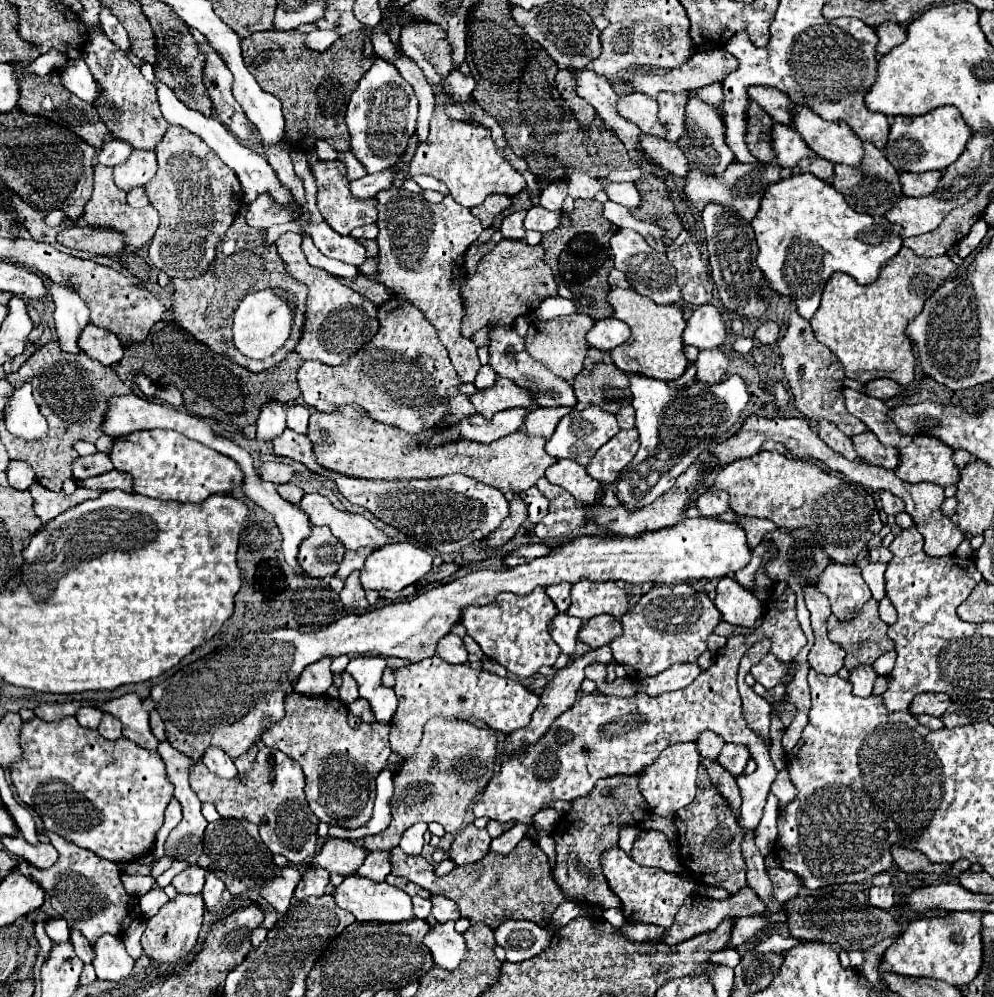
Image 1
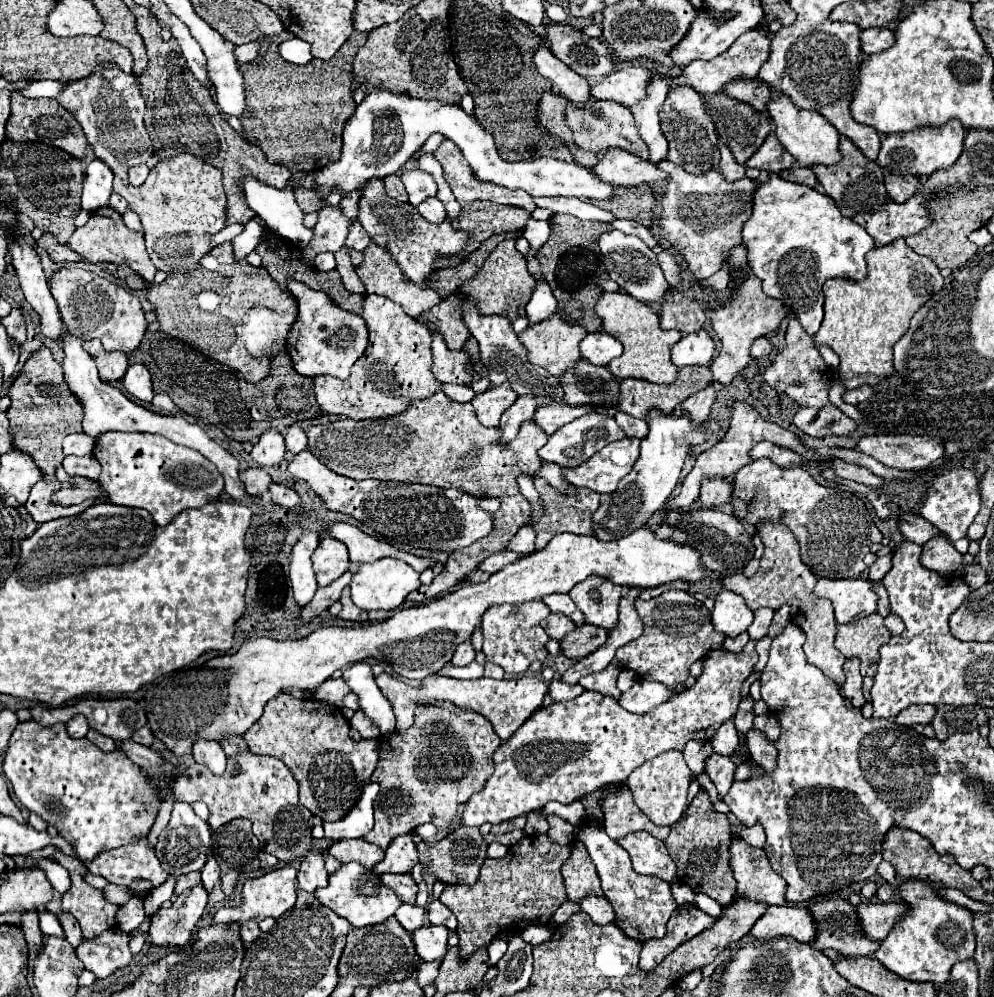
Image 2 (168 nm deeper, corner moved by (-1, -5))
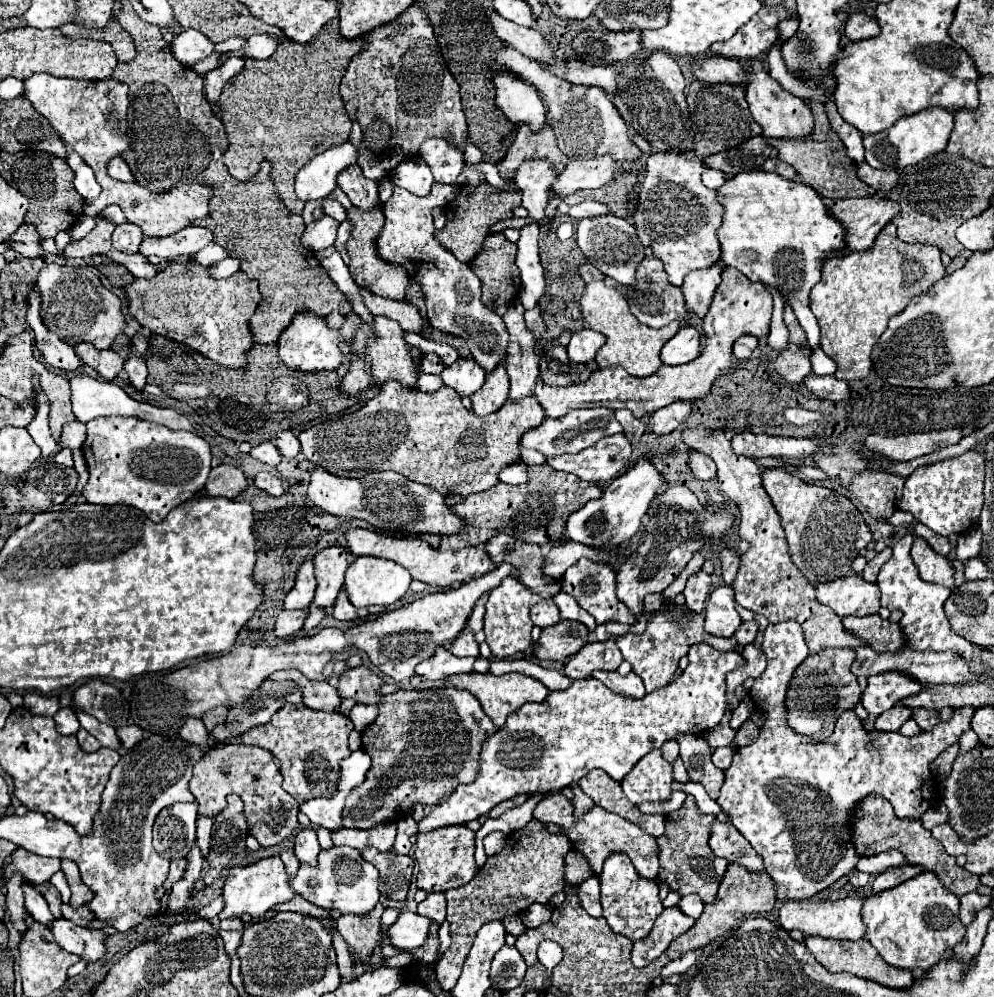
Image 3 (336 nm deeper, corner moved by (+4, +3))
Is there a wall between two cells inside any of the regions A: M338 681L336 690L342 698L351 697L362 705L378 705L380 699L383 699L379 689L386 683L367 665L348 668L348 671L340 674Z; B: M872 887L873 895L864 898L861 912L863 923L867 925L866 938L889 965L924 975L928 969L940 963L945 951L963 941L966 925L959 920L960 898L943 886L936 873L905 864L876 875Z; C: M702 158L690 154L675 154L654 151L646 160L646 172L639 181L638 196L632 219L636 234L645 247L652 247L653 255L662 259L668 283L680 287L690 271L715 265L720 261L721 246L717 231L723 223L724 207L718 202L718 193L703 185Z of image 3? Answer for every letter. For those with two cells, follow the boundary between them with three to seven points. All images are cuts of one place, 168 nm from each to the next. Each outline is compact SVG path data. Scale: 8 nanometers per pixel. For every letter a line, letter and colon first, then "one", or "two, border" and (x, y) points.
A: one
B: two, border (923, 870), (886, 890), (873, 894)
C: one

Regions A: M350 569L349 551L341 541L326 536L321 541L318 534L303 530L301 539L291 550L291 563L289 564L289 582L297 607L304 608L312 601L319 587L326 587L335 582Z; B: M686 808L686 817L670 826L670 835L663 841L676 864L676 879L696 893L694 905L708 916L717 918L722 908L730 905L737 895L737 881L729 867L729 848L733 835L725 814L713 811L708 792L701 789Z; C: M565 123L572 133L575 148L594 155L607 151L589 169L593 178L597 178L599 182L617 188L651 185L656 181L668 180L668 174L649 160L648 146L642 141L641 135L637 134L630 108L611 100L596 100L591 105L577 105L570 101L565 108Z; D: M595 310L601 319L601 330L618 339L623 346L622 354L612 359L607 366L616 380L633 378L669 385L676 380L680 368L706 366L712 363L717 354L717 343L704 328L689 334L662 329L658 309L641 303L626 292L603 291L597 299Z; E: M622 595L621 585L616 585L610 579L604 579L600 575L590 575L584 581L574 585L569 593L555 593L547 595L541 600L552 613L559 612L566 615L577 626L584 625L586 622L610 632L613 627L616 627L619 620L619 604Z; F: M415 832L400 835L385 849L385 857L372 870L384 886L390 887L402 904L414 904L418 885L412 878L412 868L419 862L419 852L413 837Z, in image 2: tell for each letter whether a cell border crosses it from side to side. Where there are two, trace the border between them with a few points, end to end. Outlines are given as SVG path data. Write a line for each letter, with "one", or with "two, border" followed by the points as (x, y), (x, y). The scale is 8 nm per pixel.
A: two, border (319, 540), (310, 557), (318, 587)
B: two, border (696, 894), (703, 892), (711, 896), (722, 907)
C: two, border (607, 151), (615, 147), (623, 148), (629, 153), (648, 160)
D: two, border (683, 334), (670, 350), (670, 360), (679, 369)
E: two, border (567, 593), (583, 614), (585, 621)
F: two, border (409, 872), (384, 872), (378, 876)

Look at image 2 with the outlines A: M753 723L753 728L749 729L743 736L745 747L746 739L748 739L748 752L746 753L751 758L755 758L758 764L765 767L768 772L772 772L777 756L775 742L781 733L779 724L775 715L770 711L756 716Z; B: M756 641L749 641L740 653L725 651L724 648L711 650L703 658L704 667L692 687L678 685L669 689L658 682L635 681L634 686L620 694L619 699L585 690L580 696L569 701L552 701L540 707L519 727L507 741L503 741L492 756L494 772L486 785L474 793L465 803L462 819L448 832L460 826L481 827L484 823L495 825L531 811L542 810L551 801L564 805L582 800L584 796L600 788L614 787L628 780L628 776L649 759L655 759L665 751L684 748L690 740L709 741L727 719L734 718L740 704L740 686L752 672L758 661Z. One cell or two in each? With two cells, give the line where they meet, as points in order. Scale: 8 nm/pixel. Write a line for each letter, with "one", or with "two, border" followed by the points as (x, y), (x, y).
A: two, border (753, 728), (759, 730), (774, 743)
B: two, border (686, 685), (681, 691), (642, 713), (623, 708), (617, 699)

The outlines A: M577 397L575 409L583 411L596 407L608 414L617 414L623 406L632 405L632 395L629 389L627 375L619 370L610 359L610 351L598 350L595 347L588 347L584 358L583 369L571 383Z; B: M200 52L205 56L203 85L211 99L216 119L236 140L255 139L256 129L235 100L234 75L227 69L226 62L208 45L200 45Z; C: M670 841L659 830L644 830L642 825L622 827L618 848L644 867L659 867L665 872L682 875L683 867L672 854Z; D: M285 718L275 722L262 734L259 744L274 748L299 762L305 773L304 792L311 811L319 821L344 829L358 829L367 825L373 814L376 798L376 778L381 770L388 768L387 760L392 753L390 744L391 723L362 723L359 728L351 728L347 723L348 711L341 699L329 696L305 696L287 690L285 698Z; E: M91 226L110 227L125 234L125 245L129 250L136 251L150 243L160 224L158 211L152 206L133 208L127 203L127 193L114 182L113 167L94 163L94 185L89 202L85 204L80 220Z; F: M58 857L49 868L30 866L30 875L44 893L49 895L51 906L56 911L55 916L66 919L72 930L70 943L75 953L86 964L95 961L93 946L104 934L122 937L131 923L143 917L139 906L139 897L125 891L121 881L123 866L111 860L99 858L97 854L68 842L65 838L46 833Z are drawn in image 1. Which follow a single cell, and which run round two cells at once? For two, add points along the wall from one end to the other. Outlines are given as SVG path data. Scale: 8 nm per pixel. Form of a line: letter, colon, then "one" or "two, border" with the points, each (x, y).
A: two, border (610, 360), (600, 361), (589, 371), (585, 368), (583, 369)
B: one
C: two, border (644, 830), (634, 841), (629, 852), (630, 854)
D: one
E: one
F: two, border (72, 930), (76, 929), (92, 946)

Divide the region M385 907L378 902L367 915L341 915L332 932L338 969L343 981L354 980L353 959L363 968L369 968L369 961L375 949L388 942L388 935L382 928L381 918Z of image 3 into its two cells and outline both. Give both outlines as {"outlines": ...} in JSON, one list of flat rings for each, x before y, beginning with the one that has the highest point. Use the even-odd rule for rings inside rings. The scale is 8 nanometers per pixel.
{"outlines":[[[378,902,367,915,341,915,336,920,335,929,347,942,349,952,362,968,369,968,369,961,375,949,382,948,389,941,381,924,384,909]],[[335,929,332,932,334,939,334,949,336,952,336,957,338,959,338,969,341,974,343,981,354,980,353,974,353,959,351,958,351,953,347,948,347,942,343,940,340,933]]]}

